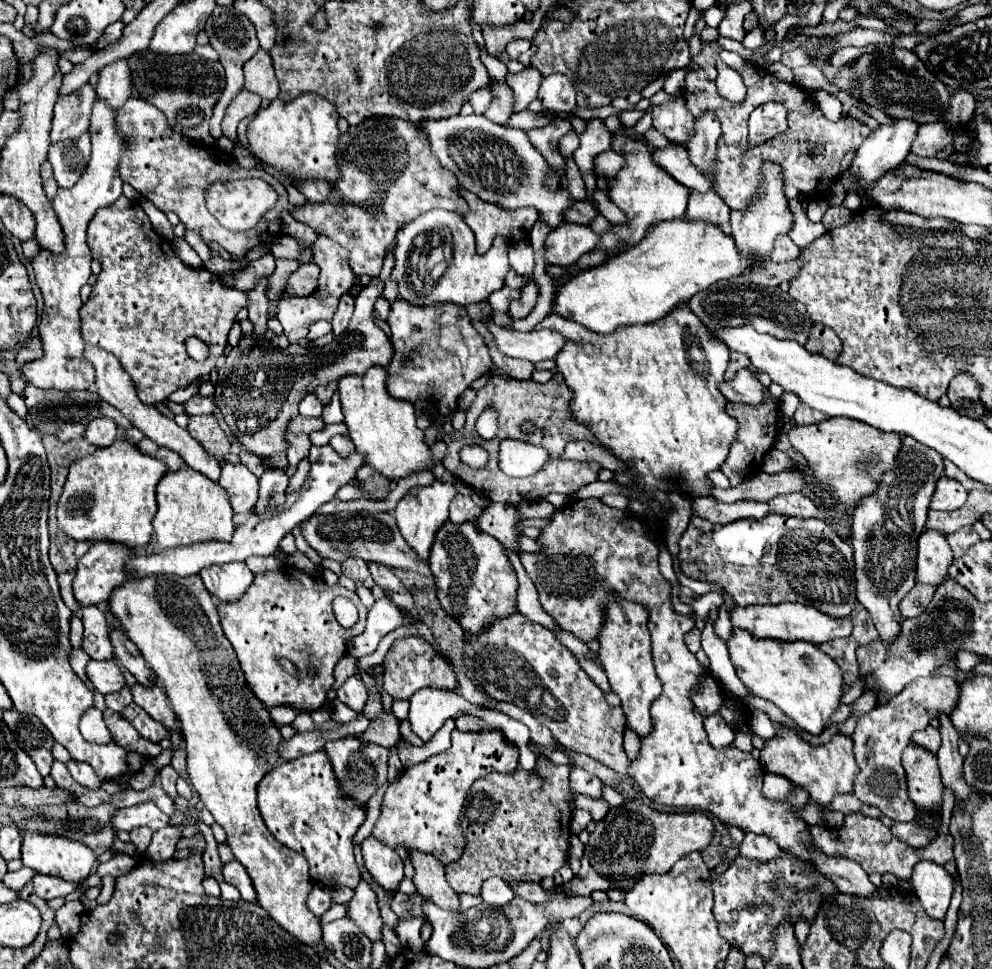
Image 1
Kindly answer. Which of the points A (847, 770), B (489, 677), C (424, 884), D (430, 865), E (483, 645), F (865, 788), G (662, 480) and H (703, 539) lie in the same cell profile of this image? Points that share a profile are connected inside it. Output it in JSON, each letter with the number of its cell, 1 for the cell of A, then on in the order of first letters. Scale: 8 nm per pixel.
{"A":1,"B":2,"C":3,"D":3,"E":2,"F":4,"G":5,"H":6}

